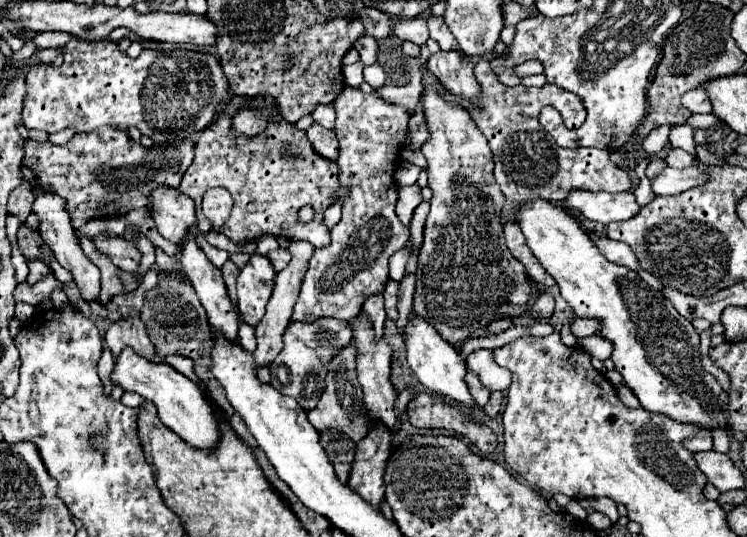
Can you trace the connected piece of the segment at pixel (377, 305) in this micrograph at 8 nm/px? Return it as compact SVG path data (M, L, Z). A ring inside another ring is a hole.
M382 295L368 297L364 301L364 305L362 305L362 315L366 315L372 321L372 327L376 329L376 339L382 339L382 335L384 335L384 319L386 319Z

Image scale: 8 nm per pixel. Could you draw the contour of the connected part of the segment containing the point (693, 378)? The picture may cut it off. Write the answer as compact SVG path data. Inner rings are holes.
M534 197L526 203L520 203L520 207L516 207L514 211L514 221L520 225L534 257L540 261L546 273L550 273L556 279L560 287L560 295L570 303L574 313L578 317L594 317L602 321L600 335L614 343L612 361L616 369L622 373L626 385L636 393L644 409L654 413L664 413L682 423L698 423L702 425L702 429L728 425L728 415L726 415L728 395L720 389L718 381L702 369L698 331L692 327L688 319L684 319L674 309L674 305L660 291L652 289L632 269L610 263L598 251L590 235L580 227L580 223L572 215L568 215L564 207L546 201L544 197Z

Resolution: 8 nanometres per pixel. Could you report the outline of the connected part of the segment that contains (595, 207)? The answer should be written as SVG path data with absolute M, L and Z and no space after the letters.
M574 189L564 203L566 209L578 209L586 219L598 223L612 223L612 221L626 221L634 217L640 209L632 191L626 193L590 193L584 189Z

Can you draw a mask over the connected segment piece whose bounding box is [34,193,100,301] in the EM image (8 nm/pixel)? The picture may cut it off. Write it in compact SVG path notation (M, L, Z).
M38 193L38 197L34 197L34 215L40 221L38 233L44 239L44 243L48 243L58 259L58 263L68 269L80 289L82 299L86 301L94 301L98 299L100 293L100 271L98 267L82 253L80 245L78 245L78 237L76 237L76 229L70 223L70 215L66 213L66 201L62 201L62 197L54 197L54 193Z

